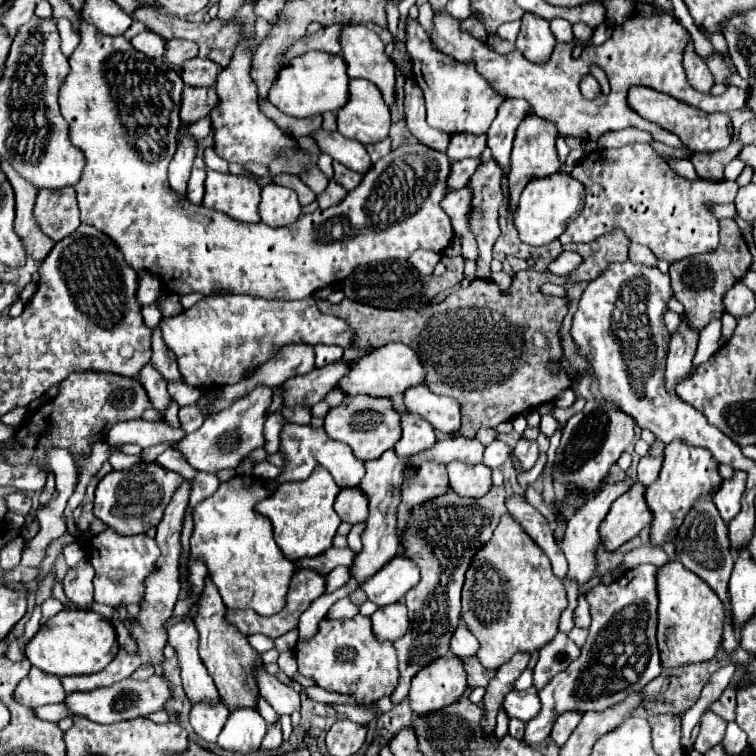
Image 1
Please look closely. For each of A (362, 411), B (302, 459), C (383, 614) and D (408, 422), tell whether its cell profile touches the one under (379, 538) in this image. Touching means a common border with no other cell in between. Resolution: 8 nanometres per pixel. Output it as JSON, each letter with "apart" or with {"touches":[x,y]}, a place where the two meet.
{"A":{"touches":[380,455]},"B":{"touches":[364,473]},"C":"apart","D":{"touches":[397,454]}}

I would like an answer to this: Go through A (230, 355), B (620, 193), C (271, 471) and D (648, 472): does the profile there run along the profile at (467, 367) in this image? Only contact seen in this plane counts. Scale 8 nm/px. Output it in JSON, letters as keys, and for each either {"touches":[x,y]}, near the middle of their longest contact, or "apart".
{"A":{"touches":[345,321]},"B":{"touches":[609,232]},"C":"apart","D":"apart"}

